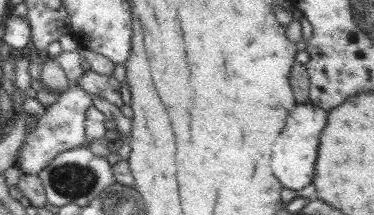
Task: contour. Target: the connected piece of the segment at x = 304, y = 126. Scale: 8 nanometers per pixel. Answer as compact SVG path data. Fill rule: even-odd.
M298 102L295 108L287 114L285 128L275 140L271 168L275 178L291 190L301 190L311 184L315 174L315 160L318 156L319 134L327 124L328 112L311 103Z

